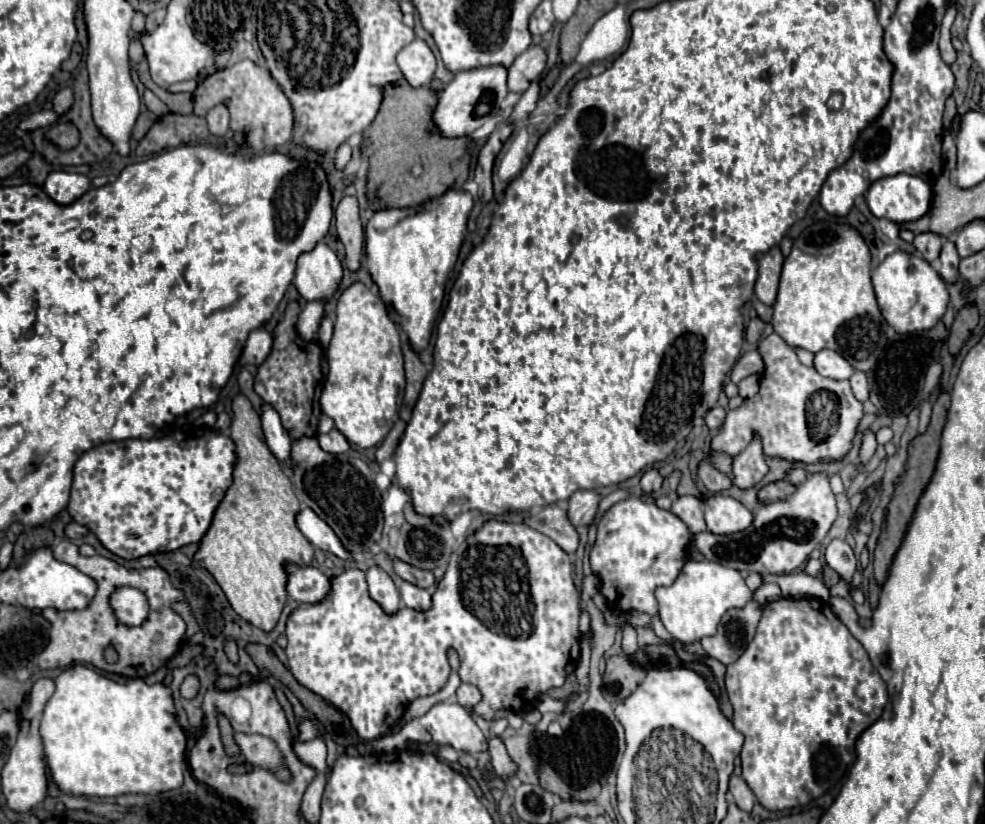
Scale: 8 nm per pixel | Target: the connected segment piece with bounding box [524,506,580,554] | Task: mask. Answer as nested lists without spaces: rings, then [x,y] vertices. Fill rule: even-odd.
[[[546,506],[536,516],[532,514],[530,518],[524,520],[530,528],[536,528],[544,536],[552,538],[564,552],[574,554],[580,546],[580,536],[578,530],[572,526],[572,522],[566,518],[566,510],[558,506]]]

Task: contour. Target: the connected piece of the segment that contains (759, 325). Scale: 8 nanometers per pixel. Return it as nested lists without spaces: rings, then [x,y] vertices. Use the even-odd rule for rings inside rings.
[[[756,318],[756,320],[752,320],[752,322],[748,324],[748,328],[746,328],[746,340],[748,340],[750,344],[758,344],[760,338],[762,338],[762,332],[764,332],[764,322],[762,322],[760,318]]]

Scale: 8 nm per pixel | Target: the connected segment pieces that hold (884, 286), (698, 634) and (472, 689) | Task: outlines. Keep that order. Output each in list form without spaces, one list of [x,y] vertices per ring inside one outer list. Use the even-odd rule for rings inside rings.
[[[908,252],[890,254],[872,272],[872,284],[874,284],[876,300],[878,300],[878,306],[880,306],[884,320],[898,334],[930,330],[936,326],[936,322],[946,312],[946,306],[948,306],[946,282],[918,254],[908,254]]]
[[[688,560],[672,586],[656,590],[656,598],[660,604],[660,620],[666,630],[680,642],[696,642],[704,636],[714,636],[722,614],[730,608],[746,606],[746,602],[752,600],[752,592],[738,570],[718,562]]]
[[[460,684],[460,688],[456,690],[456,696],[458,696],[458,704],[462,706],[476,706],[482,700],[480,690],[472,684]]]

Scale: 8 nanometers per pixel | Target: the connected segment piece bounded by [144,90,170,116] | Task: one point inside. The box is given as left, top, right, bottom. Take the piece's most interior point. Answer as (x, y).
(153, 103)

